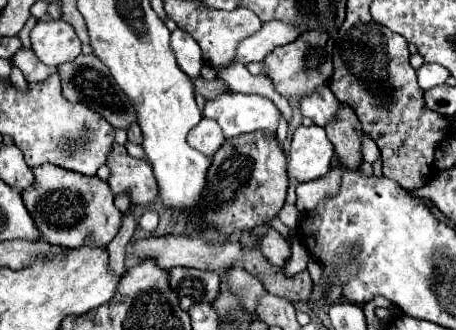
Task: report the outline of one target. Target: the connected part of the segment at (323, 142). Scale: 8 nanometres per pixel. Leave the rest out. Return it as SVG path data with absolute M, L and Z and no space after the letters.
M299 126L291 138L287 174L297 182L311 182L329 172L333 160L333 144L321 126Z

